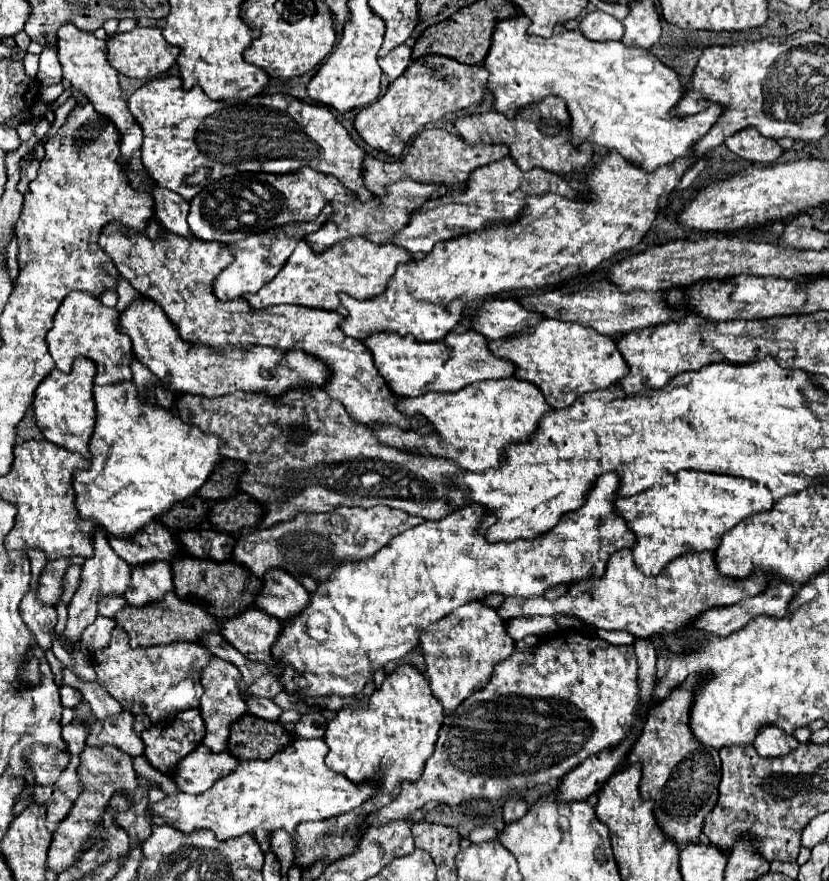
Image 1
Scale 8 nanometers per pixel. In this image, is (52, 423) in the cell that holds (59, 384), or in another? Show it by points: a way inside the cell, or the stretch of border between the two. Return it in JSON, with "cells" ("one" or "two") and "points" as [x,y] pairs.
{"cells":"one","points":[[51,391],[53,405],[50,415]]}

